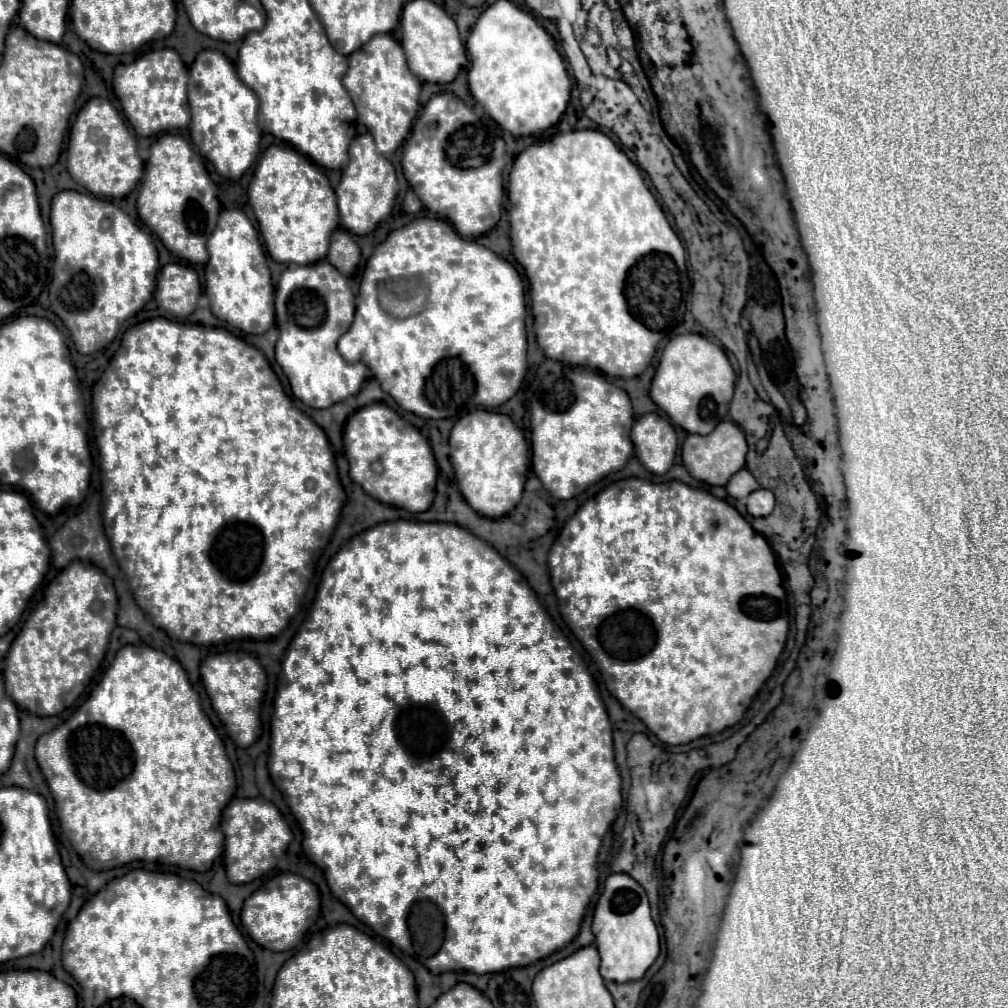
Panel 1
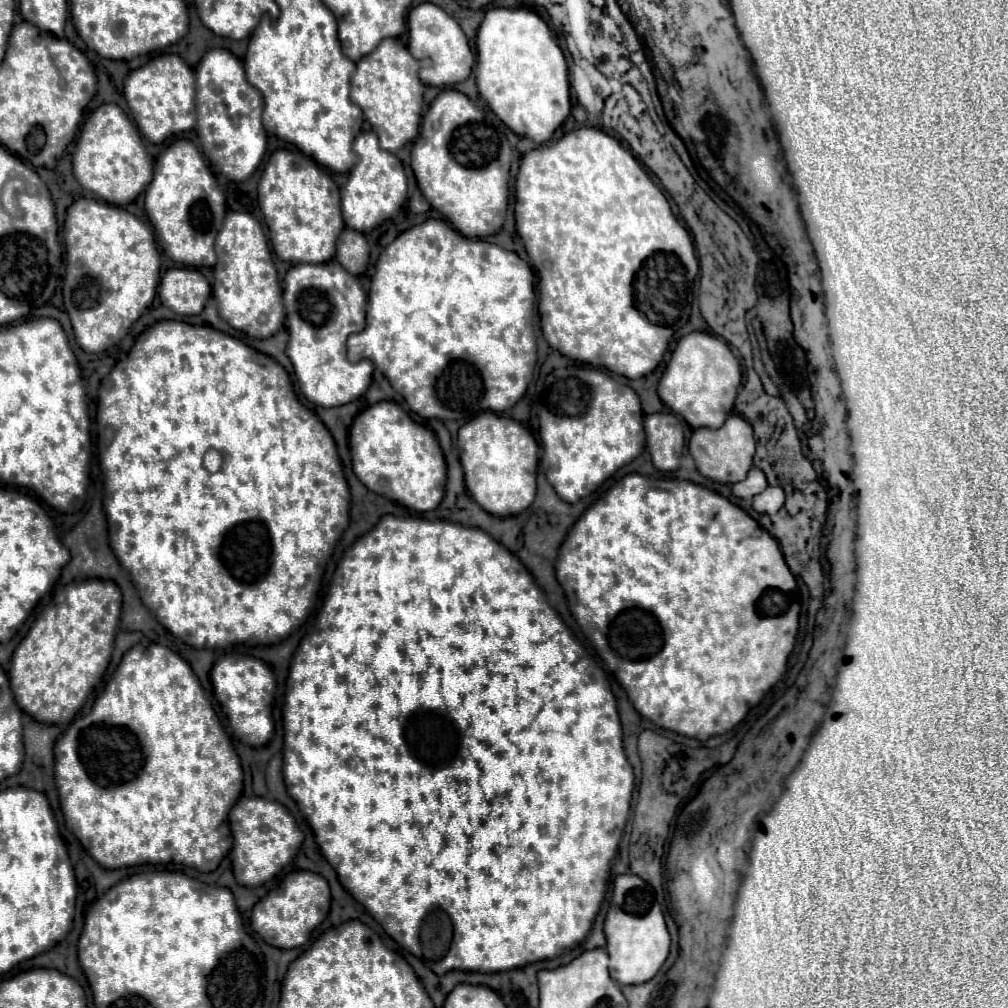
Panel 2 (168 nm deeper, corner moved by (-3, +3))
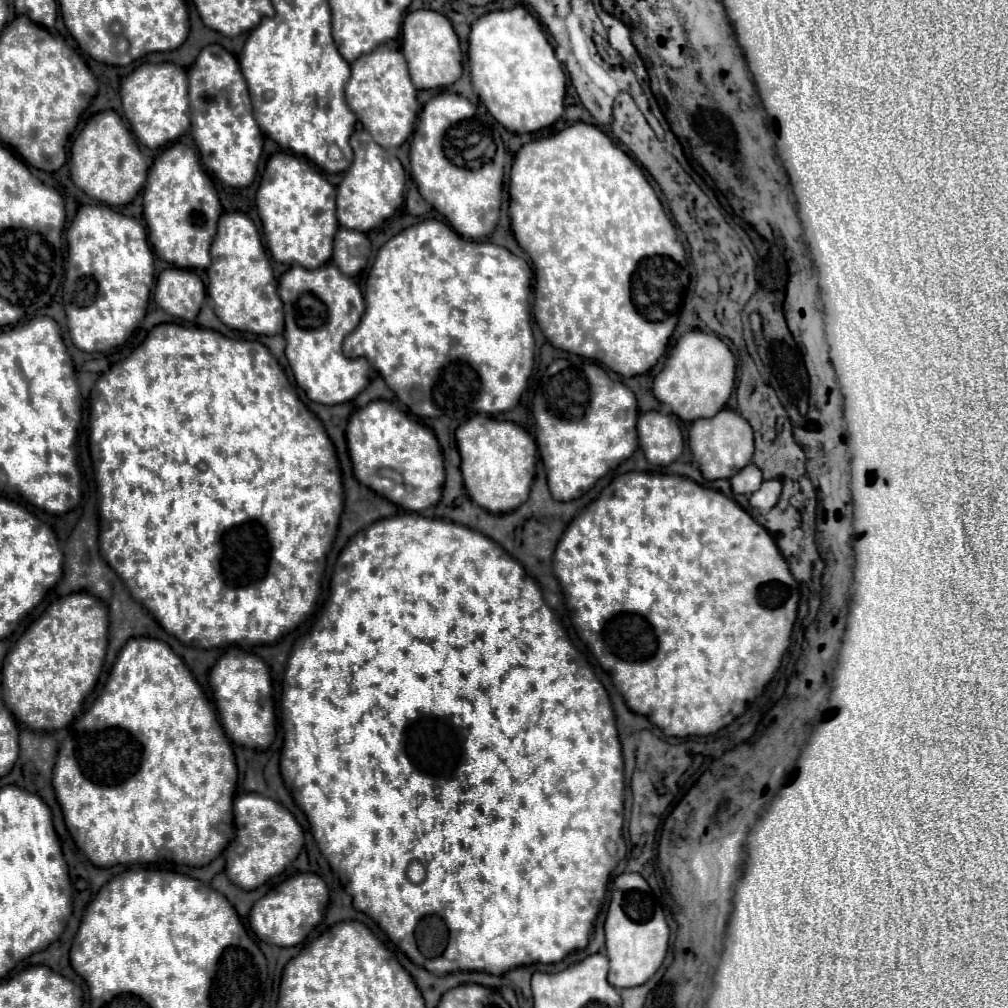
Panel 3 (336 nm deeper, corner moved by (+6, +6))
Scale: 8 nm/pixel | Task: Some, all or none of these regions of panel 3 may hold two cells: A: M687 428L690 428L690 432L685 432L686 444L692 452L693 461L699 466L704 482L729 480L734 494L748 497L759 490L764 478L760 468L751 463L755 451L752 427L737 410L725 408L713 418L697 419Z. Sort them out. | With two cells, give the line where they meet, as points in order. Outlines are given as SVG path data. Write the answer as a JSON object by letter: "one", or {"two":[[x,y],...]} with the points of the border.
{"A":{"two":[[750,463],[740,468],[728,479]]}}

